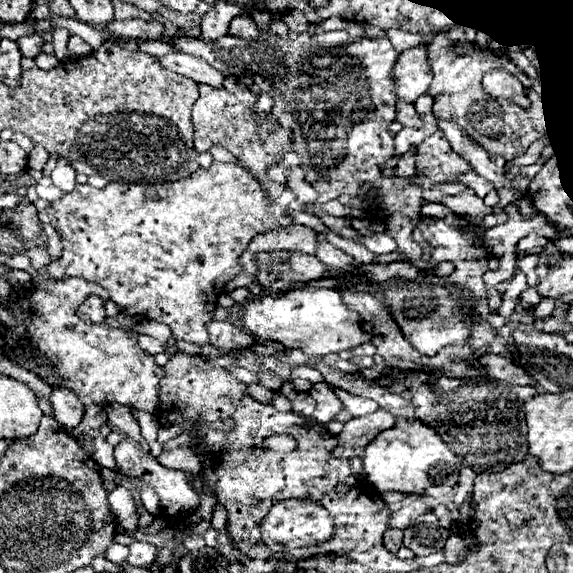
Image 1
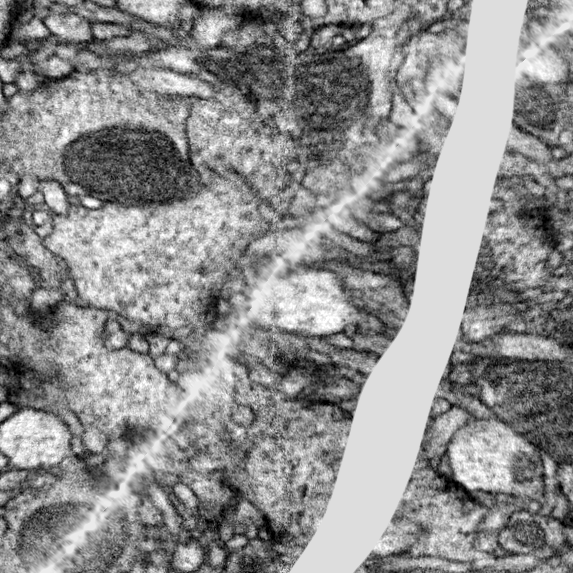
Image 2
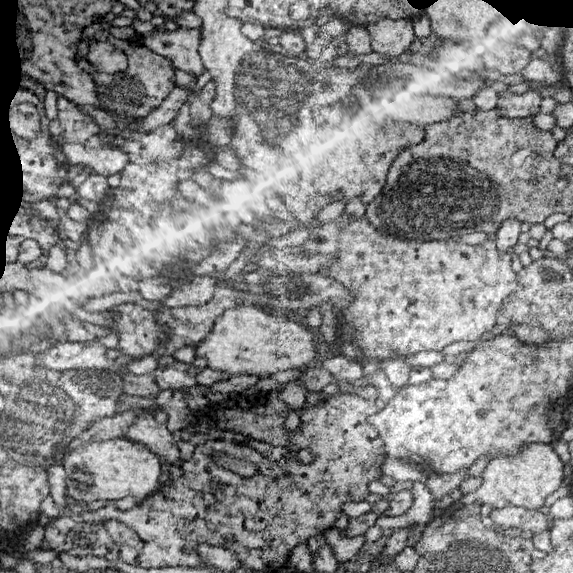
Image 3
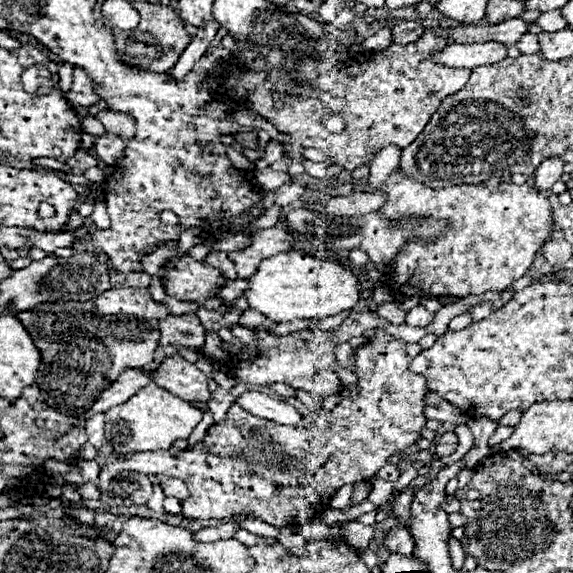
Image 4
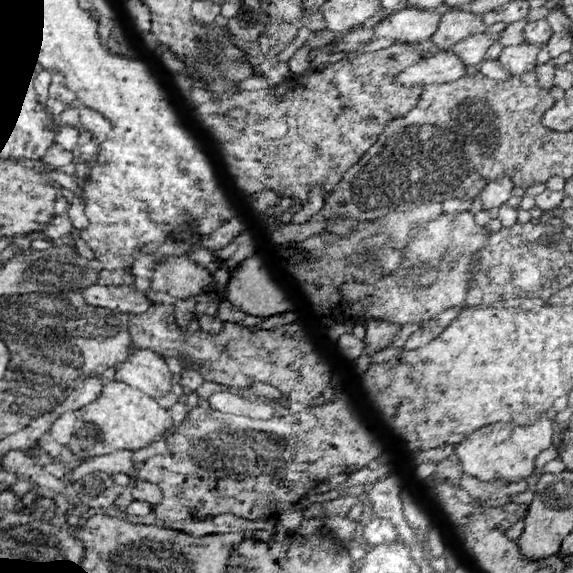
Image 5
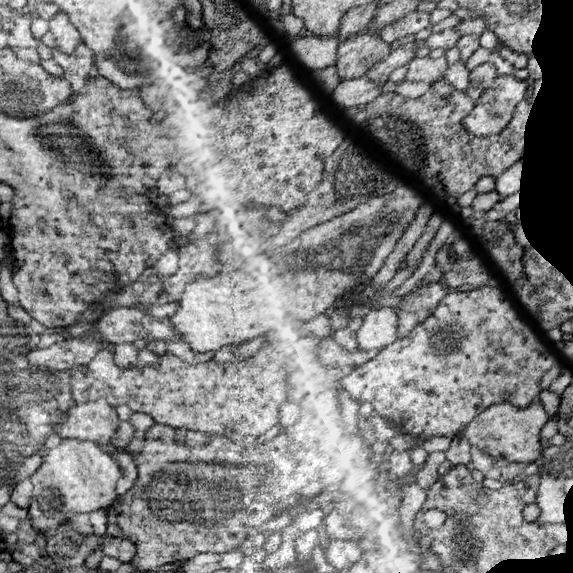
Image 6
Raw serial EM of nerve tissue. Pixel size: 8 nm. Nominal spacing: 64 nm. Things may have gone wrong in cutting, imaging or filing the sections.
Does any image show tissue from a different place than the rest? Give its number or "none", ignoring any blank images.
none

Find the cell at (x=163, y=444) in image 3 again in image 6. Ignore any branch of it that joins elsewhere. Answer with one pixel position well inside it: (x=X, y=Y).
(x=94, y=420)

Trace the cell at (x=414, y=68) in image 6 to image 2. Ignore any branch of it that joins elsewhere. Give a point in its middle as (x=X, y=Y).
(x=54, y=68)

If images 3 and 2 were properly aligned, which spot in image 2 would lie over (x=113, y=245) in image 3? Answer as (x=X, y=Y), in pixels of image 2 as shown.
(x=530, y=248)

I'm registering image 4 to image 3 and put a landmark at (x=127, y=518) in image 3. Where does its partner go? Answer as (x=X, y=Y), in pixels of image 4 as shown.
(x=169, y=464)

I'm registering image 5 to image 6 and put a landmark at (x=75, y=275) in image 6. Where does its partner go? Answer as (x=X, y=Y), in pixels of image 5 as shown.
(x=148, y=219)

